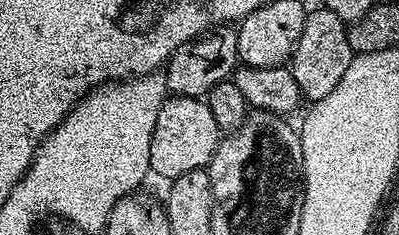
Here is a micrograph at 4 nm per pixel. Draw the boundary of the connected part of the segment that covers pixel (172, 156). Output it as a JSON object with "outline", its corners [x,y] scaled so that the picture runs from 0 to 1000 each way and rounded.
{"outline":[[[421,409],[404,455],[404,489],[393,489],[393,540],[383,540],[383,613],[373,621],[373,694],[386,749],[436,762],[464,745],[464,728],[516,719],[534,677],[554,596],[554,553],[544,506],[534,506],[534,472],[524,472],[516,426],[496,413]]]}

